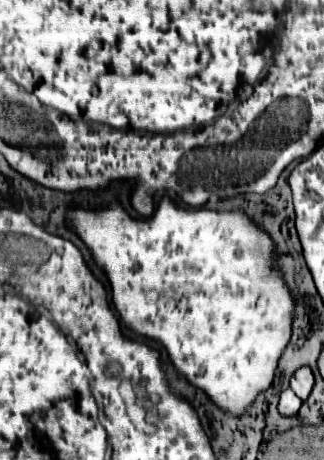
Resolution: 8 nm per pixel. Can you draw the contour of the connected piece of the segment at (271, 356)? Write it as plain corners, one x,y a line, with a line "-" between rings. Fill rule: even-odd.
162,198
156,212
158,214
154,214
150,220
132,220
128,216
128,212
120,206
112,206
106,210
82,210
80,208
80,210
68,212
68,224
86,242
94,260
106,270
106,276
112,286
112,302
114,302
116,310
120,312
122,320
128,322
129,327
139,336
162,344
168,350
170,360
176,364
176,368
194,386
202,388
212,398
214,404
218,404
224,410
230,410
232,414
244,414
246,406
250,406
256,400
256,396
270,386
278,358
280,358
282,350
286,348
286,342
290,340
290,318
292,318
294,302
290,298
290,292
286,290
286,284
282,282
280,272
274,270
274,258
272,258
274,244
266,232
262,232
252,220
248,220
248,216
242,210
232,210
232,212
186,210
186,208
180,208
176,202
172,202
170,198

